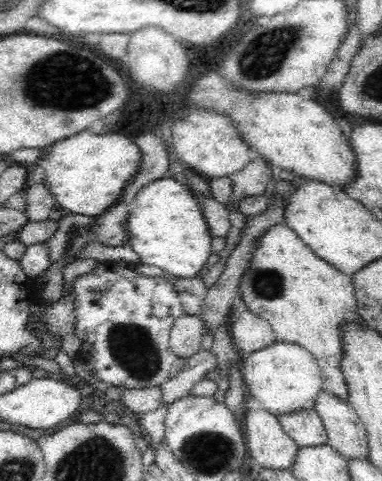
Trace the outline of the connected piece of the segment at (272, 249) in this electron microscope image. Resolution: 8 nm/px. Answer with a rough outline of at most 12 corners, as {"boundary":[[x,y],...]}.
{"boundary":[[285,221],[257,237],[238,289],[276,340],[316,358],[347,401],[337,327],[362,321],[351,276]]}

